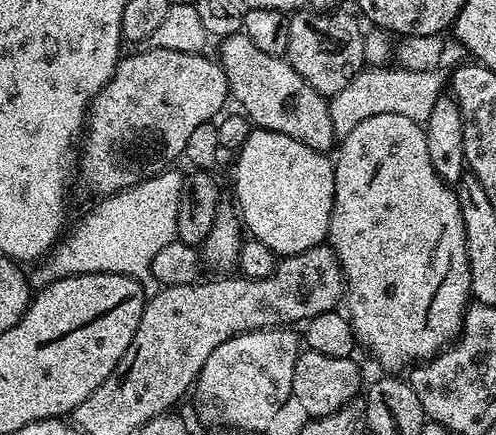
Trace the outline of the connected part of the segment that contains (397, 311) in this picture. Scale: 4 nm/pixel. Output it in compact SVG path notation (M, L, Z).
M400 115L370 116L361 121L352 132L341 139L337 147L334 164L334 203L330 217L330 233L328 245L342 266L345 278L344 306L348 311L350 326L354 330L355 339L370 349L370 354L383 366L386 372L402 372L415 364L421 364L434 357L447 344L453 343L462 333L462 321L466 308L471 301L470 261L466 247L466 225L464 216L460 216L460 204L455 187L445 182L432 166L428 158L428 144L425 129L419 123Z

